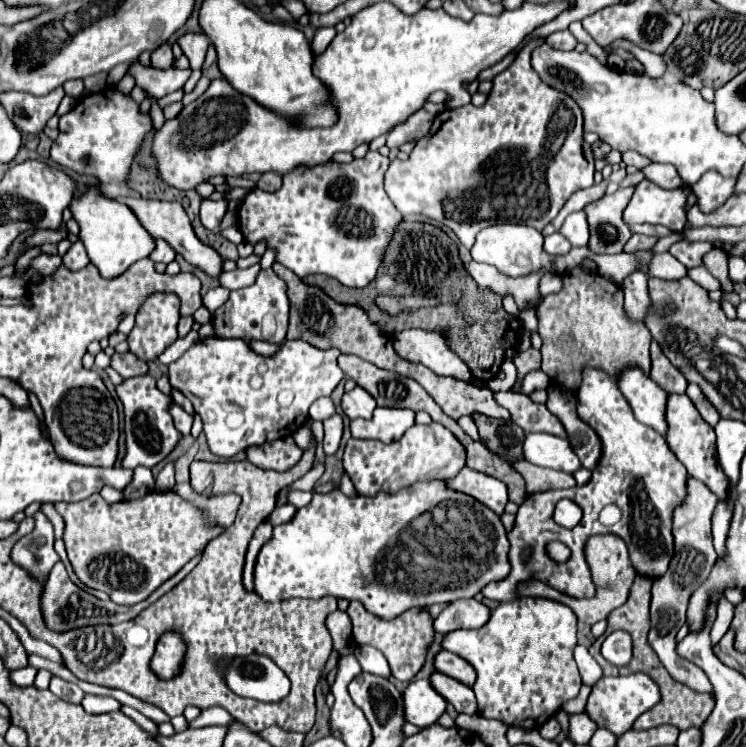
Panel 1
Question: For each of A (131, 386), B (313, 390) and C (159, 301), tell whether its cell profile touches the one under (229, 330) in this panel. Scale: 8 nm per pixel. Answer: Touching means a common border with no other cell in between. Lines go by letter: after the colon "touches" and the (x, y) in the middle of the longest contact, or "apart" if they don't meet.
A: apart
B: touches (231, 338)
C: apart

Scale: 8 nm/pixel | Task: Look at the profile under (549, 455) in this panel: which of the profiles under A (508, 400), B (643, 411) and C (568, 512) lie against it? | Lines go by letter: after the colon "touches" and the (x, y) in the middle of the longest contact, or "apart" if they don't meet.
A: touches (546, 432)
B: apart
C: apart

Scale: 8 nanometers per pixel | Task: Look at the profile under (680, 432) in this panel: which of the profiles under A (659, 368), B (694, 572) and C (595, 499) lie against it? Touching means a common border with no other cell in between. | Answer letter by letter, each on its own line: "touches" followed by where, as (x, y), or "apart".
A: touches (676, 393)
B: touches (706, 485)
C: touches (676, 456)

